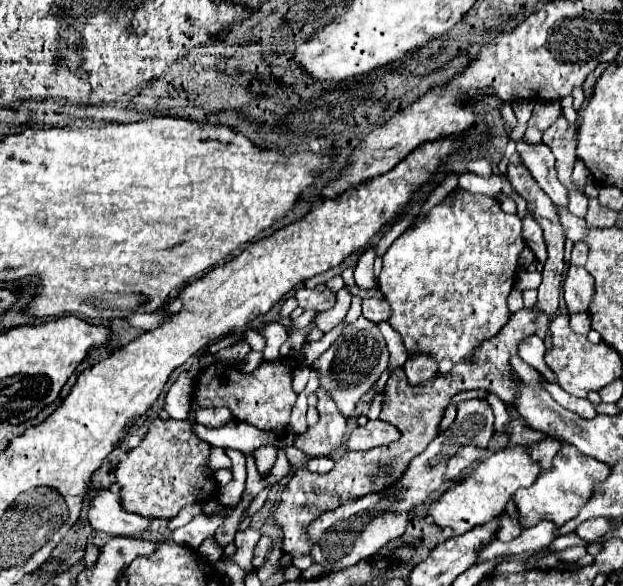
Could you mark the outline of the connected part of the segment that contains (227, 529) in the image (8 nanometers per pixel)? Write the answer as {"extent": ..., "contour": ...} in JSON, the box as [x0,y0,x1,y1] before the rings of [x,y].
{"extent":[215,497,251,547],"contour":[[[249,497],[249,499],[241,499],[241,505],[233,511],[233,515],[231,515],[231,517],[227,517],[227,519],[225,519],[223,527],[219,527],[219,531],[215,533],[215,539],[219,541],[219,545],[223,545],[223,547],[225,547],[227,543],[231,543],[231,541],[233,541],[235,531],[237,531],[237,527],[239,527],[241,513],[243,513],[243,509],[245,509],[249,503],[251,503],[251,497]]]}

